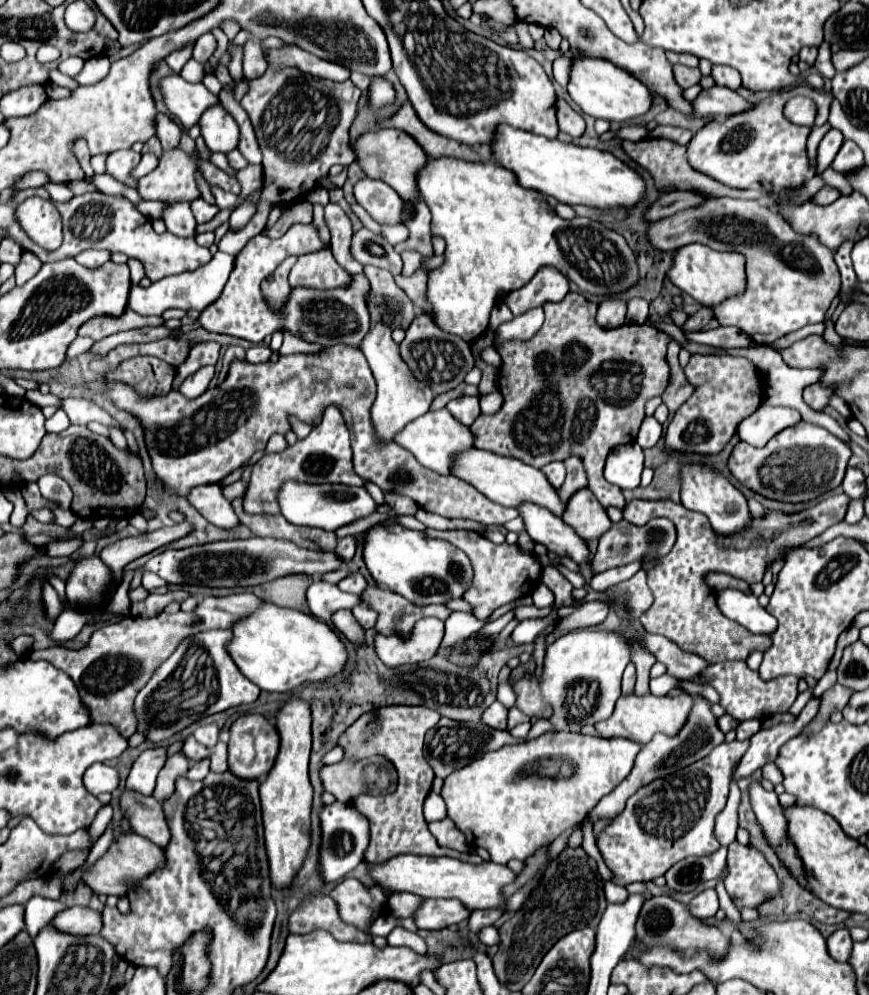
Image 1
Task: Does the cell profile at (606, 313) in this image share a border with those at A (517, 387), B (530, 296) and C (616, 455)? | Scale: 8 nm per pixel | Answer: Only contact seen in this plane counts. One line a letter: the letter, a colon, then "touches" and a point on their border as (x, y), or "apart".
A: touches (602, 327)
B: apart
C: apart

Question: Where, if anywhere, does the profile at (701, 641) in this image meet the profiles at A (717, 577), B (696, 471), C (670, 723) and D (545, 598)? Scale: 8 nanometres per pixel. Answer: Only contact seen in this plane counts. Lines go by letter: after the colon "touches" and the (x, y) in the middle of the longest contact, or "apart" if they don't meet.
A: touches (722, 572)
B: touches (710, 523)
C: apart
D: apart

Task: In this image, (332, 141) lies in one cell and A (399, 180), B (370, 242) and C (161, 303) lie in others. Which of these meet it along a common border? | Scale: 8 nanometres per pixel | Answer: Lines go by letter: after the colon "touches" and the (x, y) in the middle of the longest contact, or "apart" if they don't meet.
A: touches (356, 154)
B: apart
C: touches (226, 252)

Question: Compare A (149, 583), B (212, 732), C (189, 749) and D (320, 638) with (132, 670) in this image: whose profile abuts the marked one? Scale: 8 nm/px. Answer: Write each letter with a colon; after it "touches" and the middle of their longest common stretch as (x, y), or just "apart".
A: apart
B: apart
C: apart
D: touches (249, 616)

